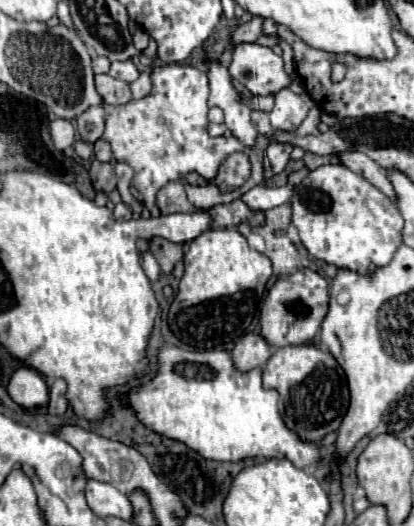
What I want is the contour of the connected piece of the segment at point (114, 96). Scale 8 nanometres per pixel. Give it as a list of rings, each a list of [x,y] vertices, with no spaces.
[[[95,74],[95,86],[97,86],[99,96],[107,104],[127,104],[133,100],[129,84],[115,80],[109,74]]]

